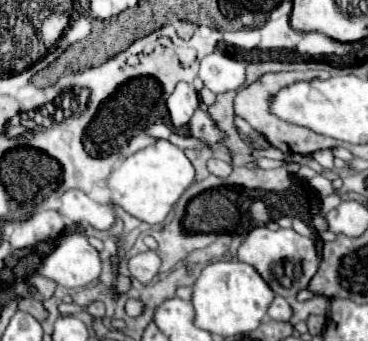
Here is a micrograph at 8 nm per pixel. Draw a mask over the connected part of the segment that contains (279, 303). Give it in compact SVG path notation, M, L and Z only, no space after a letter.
M276 296L274 302L272 302L270 308L268 308L268 316L270 316L272 320L278 320L278 322L290 322L292 314L294 314L294 308L292 308L292 306L288 304L288 300L282 298L282 296Z

